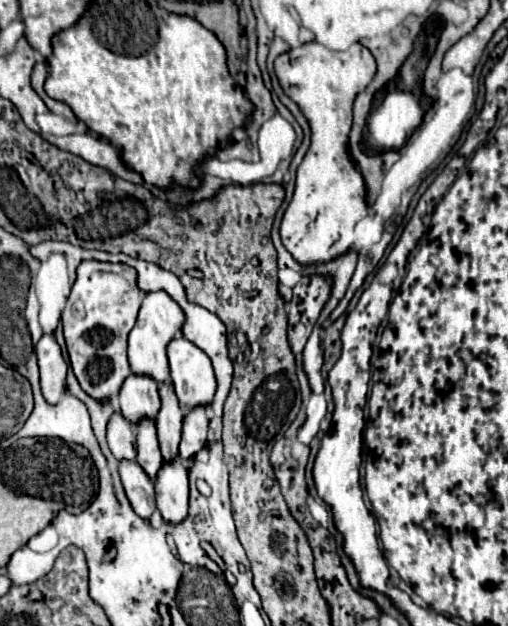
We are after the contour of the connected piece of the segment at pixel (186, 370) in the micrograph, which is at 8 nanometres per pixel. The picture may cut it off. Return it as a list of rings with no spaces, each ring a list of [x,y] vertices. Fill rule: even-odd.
[[[176,335],[168,343],[168,361],[180,409],[186,413],[194,403],[208,405],[216,391],[210,357],[184,335]]]

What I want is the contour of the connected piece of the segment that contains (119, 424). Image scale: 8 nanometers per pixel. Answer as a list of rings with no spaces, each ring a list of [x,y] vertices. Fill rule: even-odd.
[[[120,411],[108,419],[108,447],[116,459],[134,459],[136,455],[134,429]]]

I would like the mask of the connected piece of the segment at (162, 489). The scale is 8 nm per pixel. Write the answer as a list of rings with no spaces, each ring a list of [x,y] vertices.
[[[180,457],[164,461],[156,475],[156,503],[162,517],[170,523],[180,523],[188,511],[188,471],[180,463]]]

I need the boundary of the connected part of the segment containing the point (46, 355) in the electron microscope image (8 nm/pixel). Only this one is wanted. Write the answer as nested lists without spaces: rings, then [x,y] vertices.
[[[42,335],[36,345],[38,367],[40,367],[40,385],[48,403],[58,403],[66,389],[66,361],[62,349],[54,335]]]

